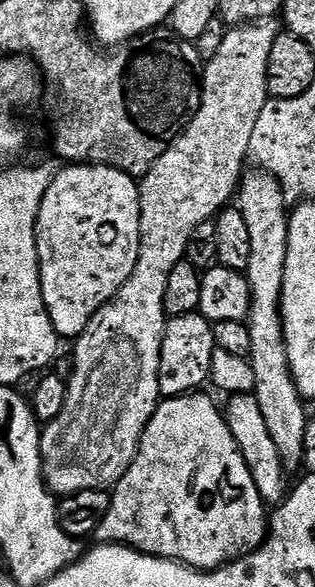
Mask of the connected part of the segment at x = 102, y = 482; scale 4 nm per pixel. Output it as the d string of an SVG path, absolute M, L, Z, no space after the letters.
M278 18L262 19L256 23L245 23L242 25L235 25L230 28L231 31L219 43L219 48L215 51L215 56L207 63L207 72L202 72L201 86L203 95L199 99L199 108L197 113L191 117L191 124L189 124L182 133L176 137L169 149L161 158L149 169L149 173L142 176L139 183L139 204L141 205L141 217L139 221L139 256L137 257L135 268L125 285L121 285L121 289L116 295L98 311L95 316L89 321L89 325L83 330L80 335L74 340L75 355L73 354L73 365L70 379L66 380L67 392L65 393L65 403L61 405L61 413L57 413L57 417L53 417L53 421L49 421L42 428L42 435L40 437L40 459L43 466L43 477L47 483L48 489L56 497L65 495L72 495L73 493L81 493L85 489L97 489L98 491L107 491L114 488L115 484L119 482L129 465L135 459L135 454L139 448L141 437L145 433L145 425L149 425L149 421L153 417L153 413L159 408L161 396L159 394L159 365L161 357L161 341L163 340L163 329L167 325L168 315L163 311L163 301L165 297L165 284L169 281L169 273L173 273L173 265L184 262L187 251L187 246L191 243L191 238L195 235L195 230L198 229L202 223L210 224L215 216L232 202L233 196L236 194L241 174L245 169L245 164L249 159L249 152L251 149L251 142L253 141L253 128L257 125L257 117L261 117L261 109L265 109L268 101L267 94L267 70L269 69L269 53L273 50L273 43L277 41L277 37L281 33L281 23Z

